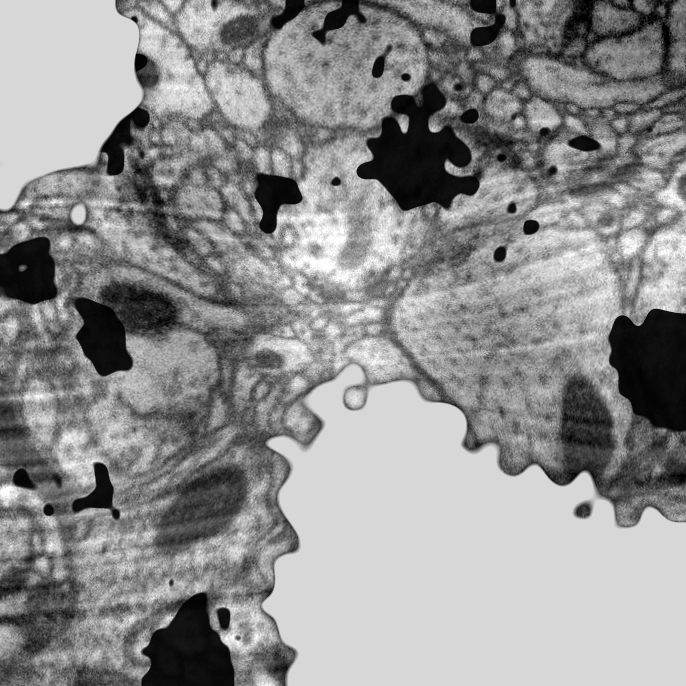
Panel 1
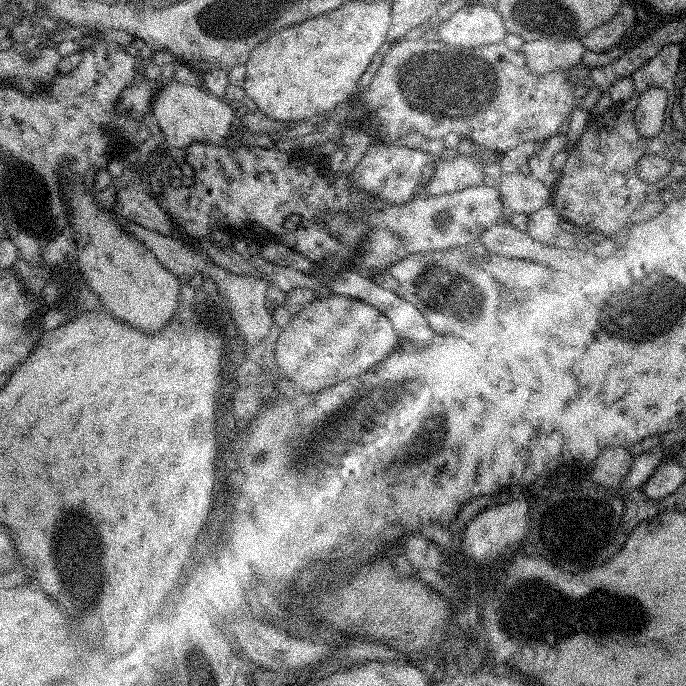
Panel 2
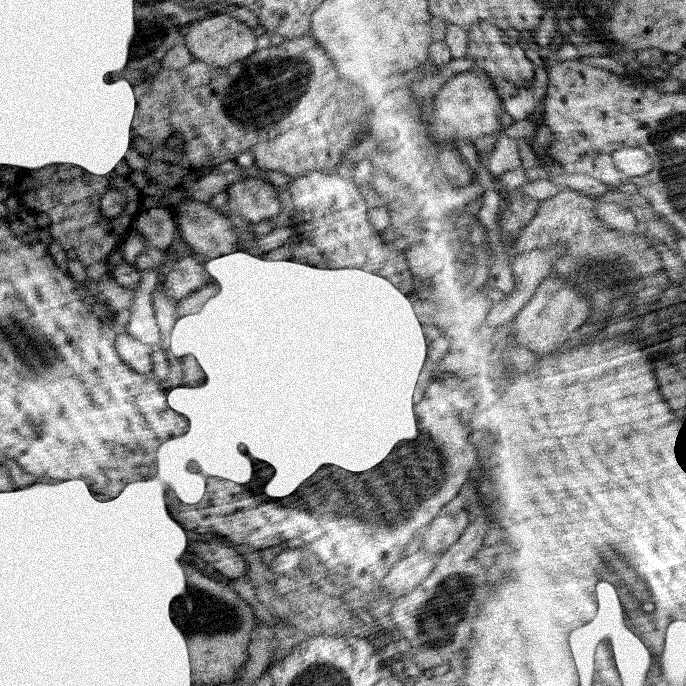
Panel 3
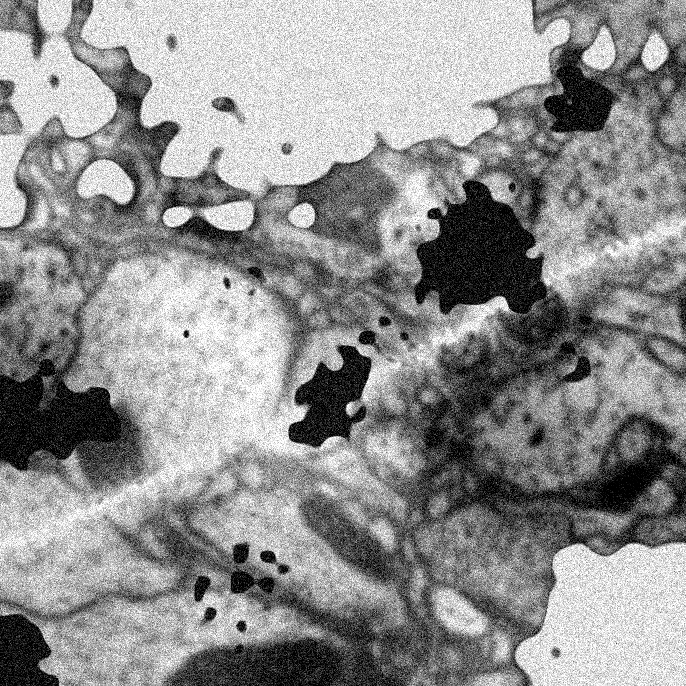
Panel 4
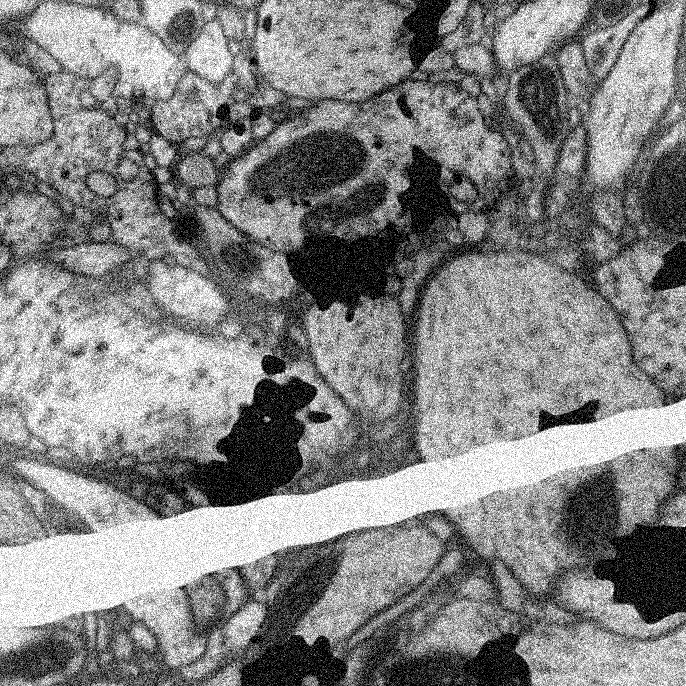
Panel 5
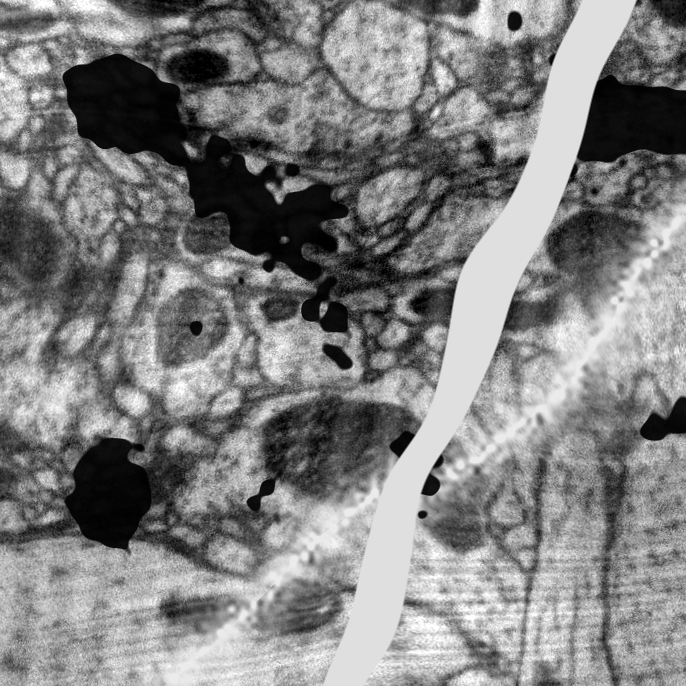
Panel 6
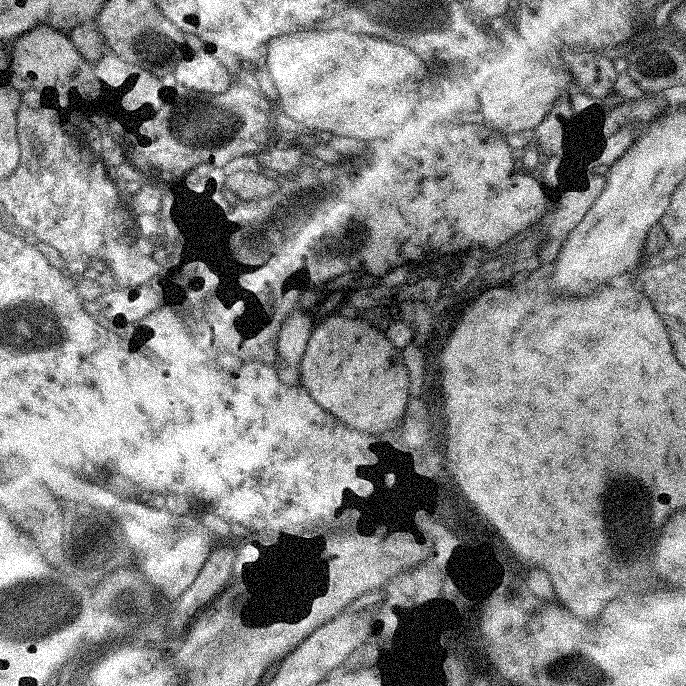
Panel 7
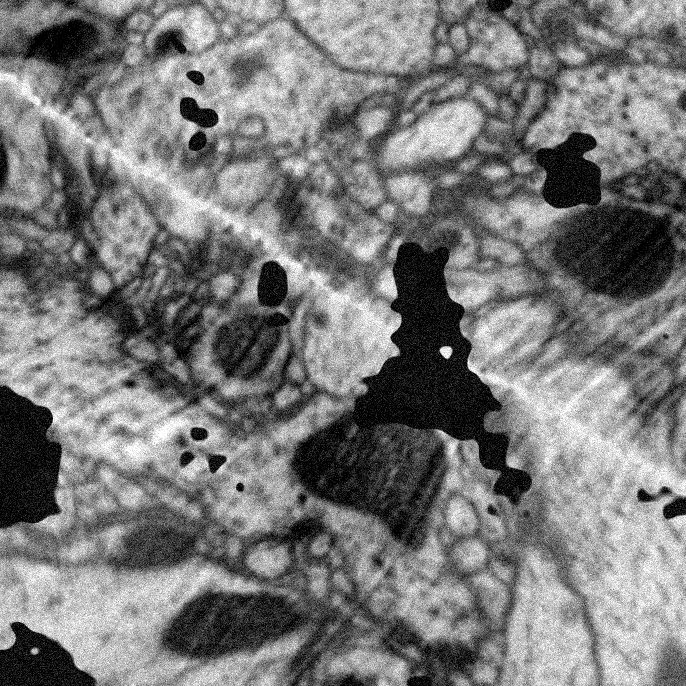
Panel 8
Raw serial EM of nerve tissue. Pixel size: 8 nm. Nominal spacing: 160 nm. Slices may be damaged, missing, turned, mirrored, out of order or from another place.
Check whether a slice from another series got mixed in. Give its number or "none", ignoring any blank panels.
none

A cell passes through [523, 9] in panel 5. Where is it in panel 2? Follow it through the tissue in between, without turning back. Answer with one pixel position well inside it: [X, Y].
[184, 114]

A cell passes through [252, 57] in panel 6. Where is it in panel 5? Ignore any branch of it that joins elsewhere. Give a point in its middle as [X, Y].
[209, 56]

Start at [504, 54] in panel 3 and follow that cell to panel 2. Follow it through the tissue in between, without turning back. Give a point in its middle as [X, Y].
[136, 102]

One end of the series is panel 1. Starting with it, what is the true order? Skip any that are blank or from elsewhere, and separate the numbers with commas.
1, 4, 5, 7, 2, 3, 8, 6

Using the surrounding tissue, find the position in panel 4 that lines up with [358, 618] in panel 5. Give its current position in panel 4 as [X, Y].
[311, 609]

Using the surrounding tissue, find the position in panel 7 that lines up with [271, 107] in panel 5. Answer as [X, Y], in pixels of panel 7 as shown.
[282, 142]

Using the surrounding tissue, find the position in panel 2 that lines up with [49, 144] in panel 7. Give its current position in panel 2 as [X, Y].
[635, 111]

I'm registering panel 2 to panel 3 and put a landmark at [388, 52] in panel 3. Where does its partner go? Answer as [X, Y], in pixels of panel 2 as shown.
[284, 98]

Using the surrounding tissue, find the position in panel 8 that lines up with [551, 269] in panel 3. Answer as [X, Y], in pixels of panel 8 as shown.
[559, 255]

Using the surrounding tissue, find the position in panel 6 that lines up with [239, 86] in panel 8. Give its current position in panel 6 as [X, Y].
[274, 126]

